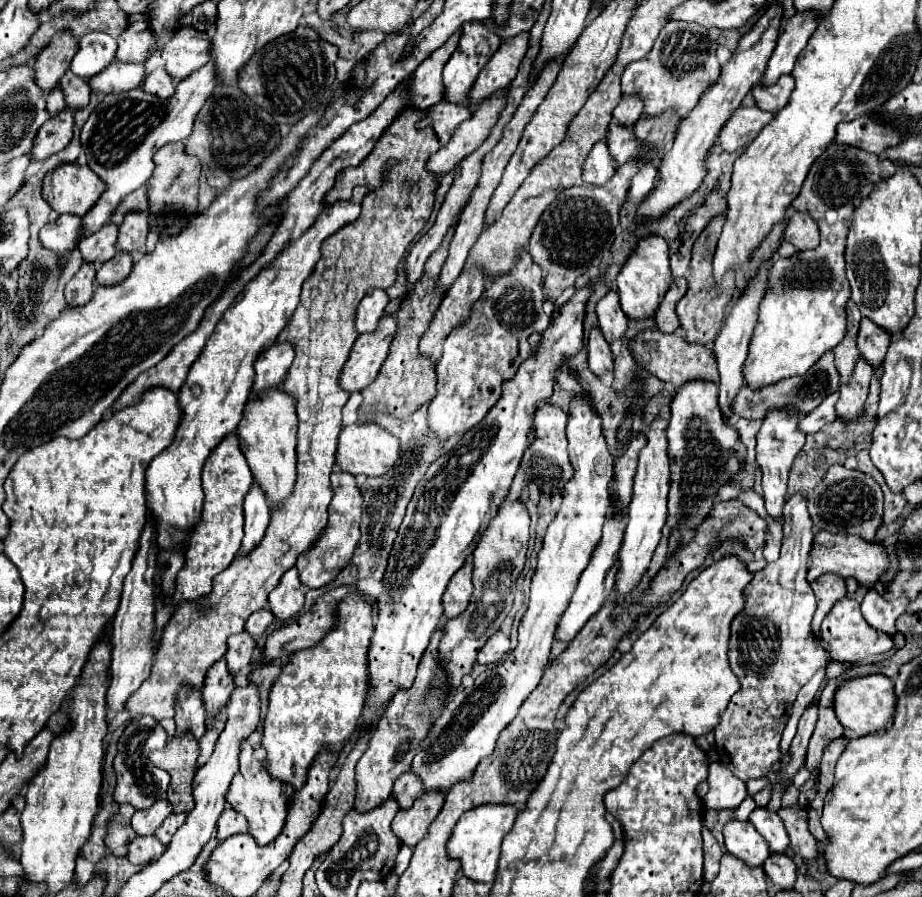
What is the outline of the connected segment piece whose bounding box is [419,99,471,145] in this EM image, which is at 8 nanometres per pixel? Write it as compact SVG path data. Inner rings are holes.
M443 99L443 101L439 101L437 105L433 105L433 107L427 111L425 123L419 121L419 129L421 129L423 125L431 125L431 127L435 129L441 145L445 145L445 143L451 139L455 127L459 127L459 123L467 121L469 117L471 117L471 111L469 111L467 107L455 105L455 103L449 103L449 101Z

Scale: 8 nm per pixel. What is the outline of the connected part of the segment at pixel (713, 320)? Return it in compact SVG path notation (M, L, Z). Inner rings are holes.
M715 217L705 229L703 233L697 237L695 245L693 245L693 259L691 259L691 269L689 269L689 289L685 293L685 297L677 303L677 317L681 323L681 329L685 331L685 341L687 343L697 343L697 345L711 345L717 337L717 333L721 331L723 319L725 319L725 307L729 305L731 295L737 291L735 287L735 275L727 273L723 283L715 283L713 281L713 269L711 269L711 259L717 247L717 239L721 235L721 227L725 223L725 217Z

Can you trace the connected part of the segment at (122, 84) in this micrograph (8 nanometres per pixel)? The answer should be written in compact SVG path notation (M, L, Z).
M113 61L107 69L99 75L87 79L93 91L101 93L123 93L137 87L145 79L145 65L143 63L117 63Z

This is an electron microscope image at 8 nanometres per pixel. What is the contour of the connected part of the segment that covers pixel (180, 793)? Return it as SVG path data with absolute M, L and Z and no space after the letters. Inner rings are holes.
M193 735L173 737L165 749L153 751L151 761L165 769L171 775L171 783L167 789L167 799L173 807L173 813L185 813L193 807L191 783L195 777L195 761L199 757L199 743Z

